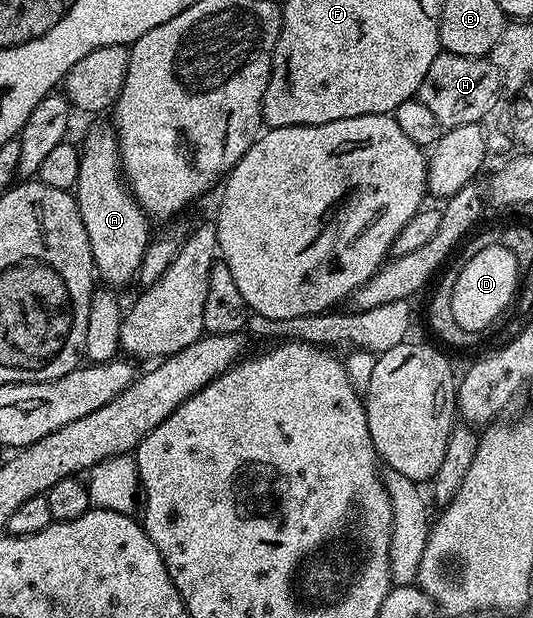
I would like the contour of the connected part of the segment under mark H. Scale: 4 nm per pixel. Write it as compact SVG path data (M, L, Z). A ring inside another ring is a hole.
M440 50L421 81L417 98L437 117L440 128L469 125L486 120L495 98L501 95L501 76L490 58Z

